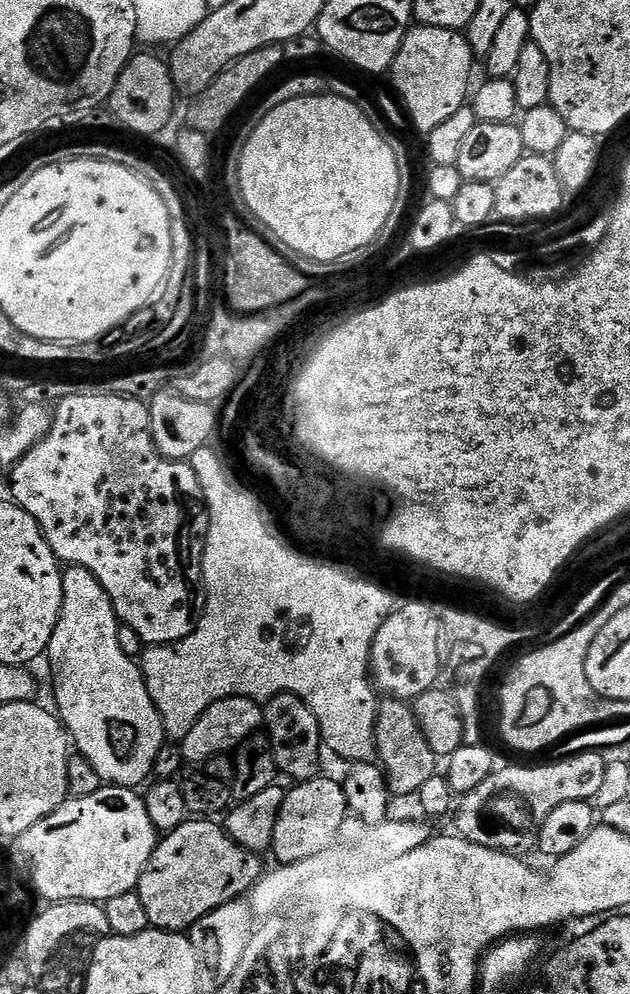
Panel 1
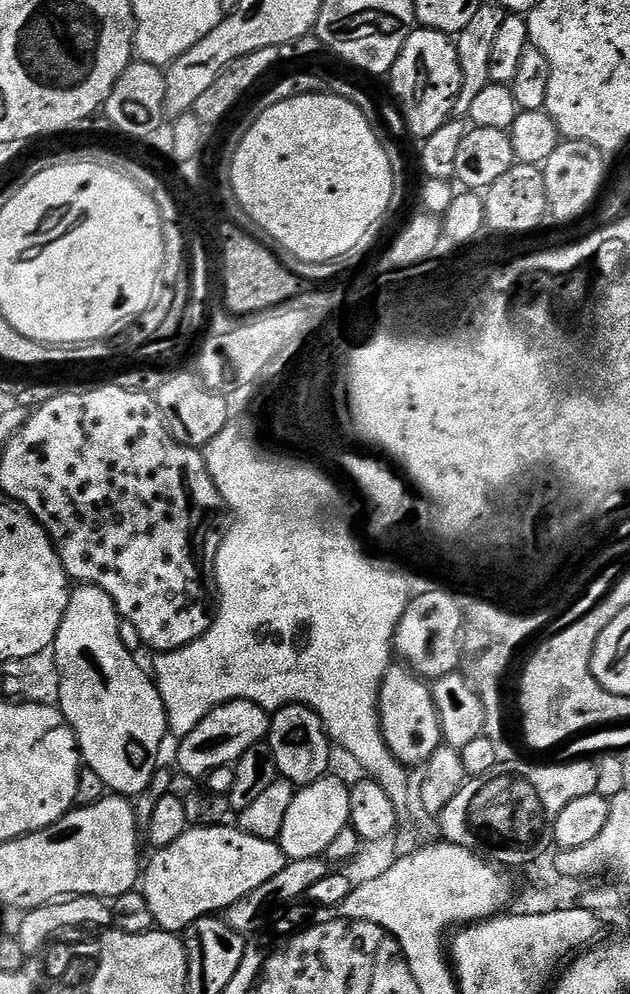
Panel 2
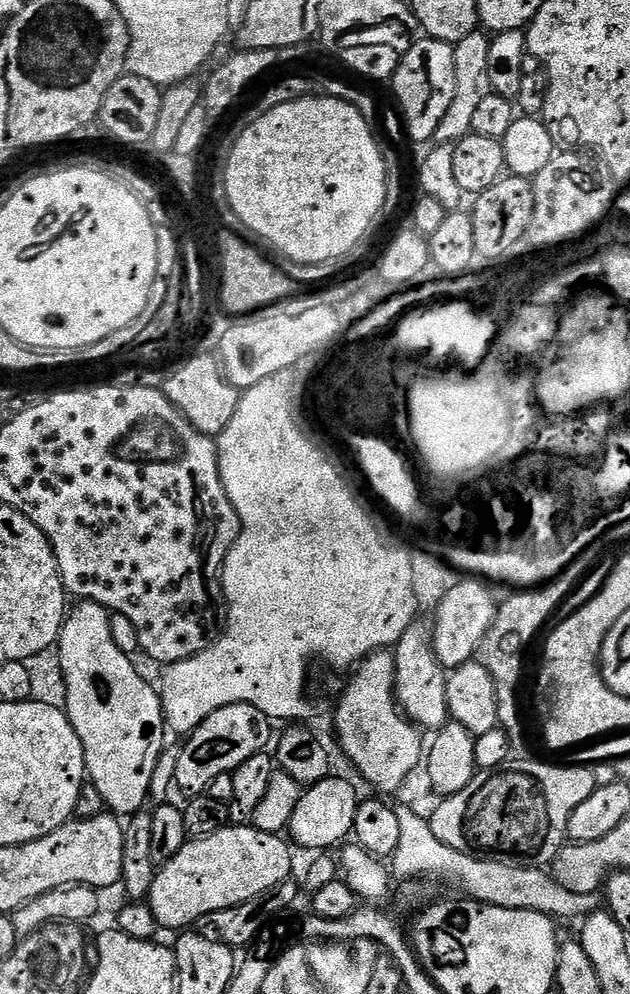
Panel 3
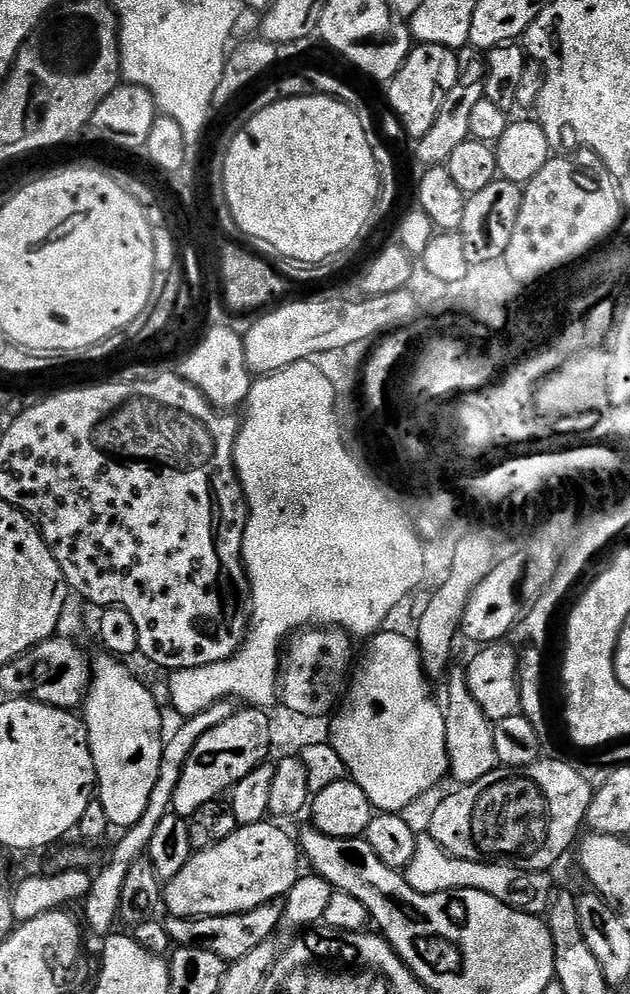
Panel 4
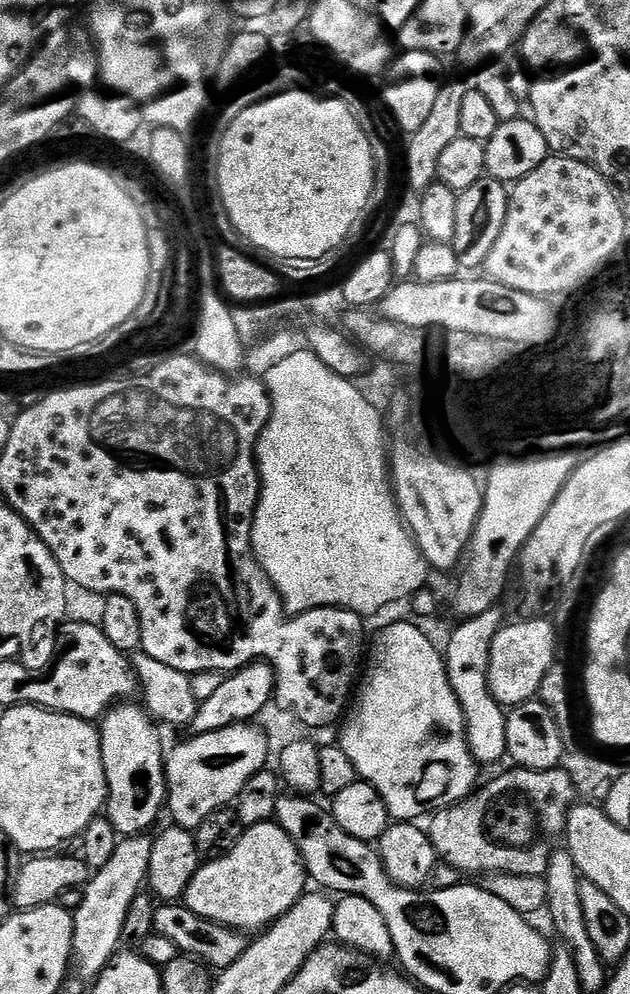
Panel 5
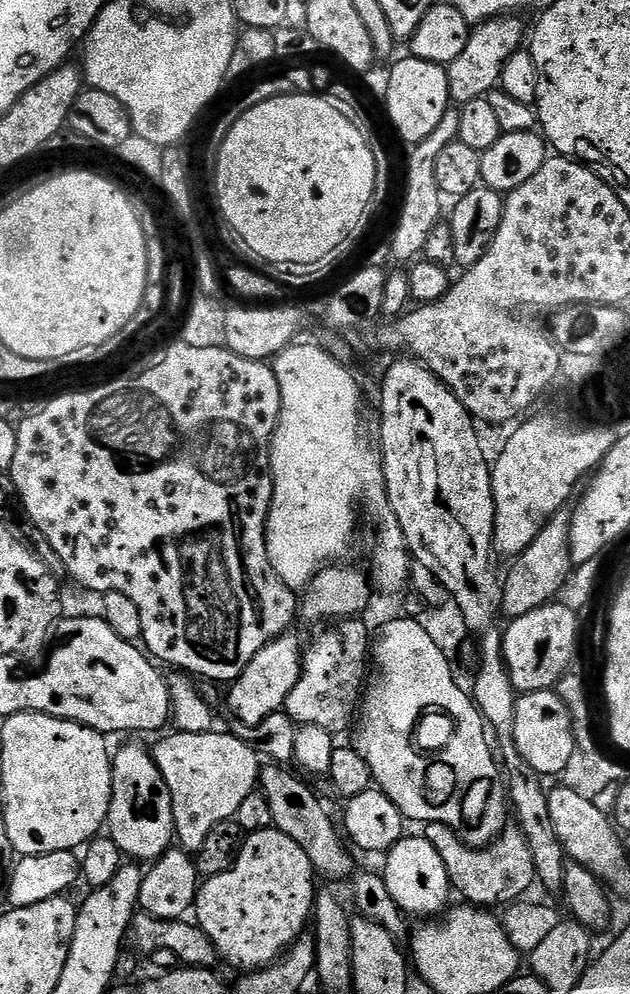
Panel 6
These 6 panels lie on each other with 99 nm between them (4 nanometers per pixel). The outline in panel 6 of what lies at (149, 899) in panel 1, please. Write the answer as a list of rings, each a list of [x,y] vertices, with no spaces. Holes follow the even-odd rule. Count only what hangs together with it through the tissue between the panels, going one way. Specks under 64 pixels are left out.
[[[276,827],[261,832],[253,832],[245,839],[238,858],[230,870],[217,876],[207,877],[199,885],[194,905],[194,920],[201,930],[214,942],[219,959],[232,960],[240,970],[259,970],[276,963],[285,951],[292,947],[309,927],[313,915],[313,904],[316,902],[318,885],[316,886],[314,871],[310,858],[298,842],[288,837]]]

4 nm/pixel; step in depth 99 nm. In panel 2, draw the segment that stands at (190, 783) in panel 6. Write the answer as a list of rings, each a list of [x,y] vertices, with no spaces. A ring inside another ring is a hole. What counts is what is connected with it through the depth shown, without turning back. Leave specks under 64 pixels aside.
[[[235,700],[215,708],[190,734],[179,741],[180,753],[176,760],[188,776],[208,776],[219,768],[235,766],[250,746],[263,744],[268,739],[270,714],[262,706],[249,700]]]

